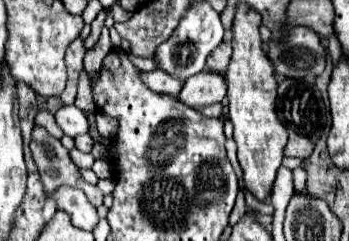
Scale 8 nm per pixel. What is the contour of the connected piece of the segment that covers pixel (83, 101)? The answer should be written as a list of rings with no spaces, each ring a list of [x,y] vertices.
[[[85,71],[79,73],[79,87],[77,87],[77,99],[75,105],[83,111],[95,111],[95,105],[91,101],[91,85],[89,85],[89,75]]]

